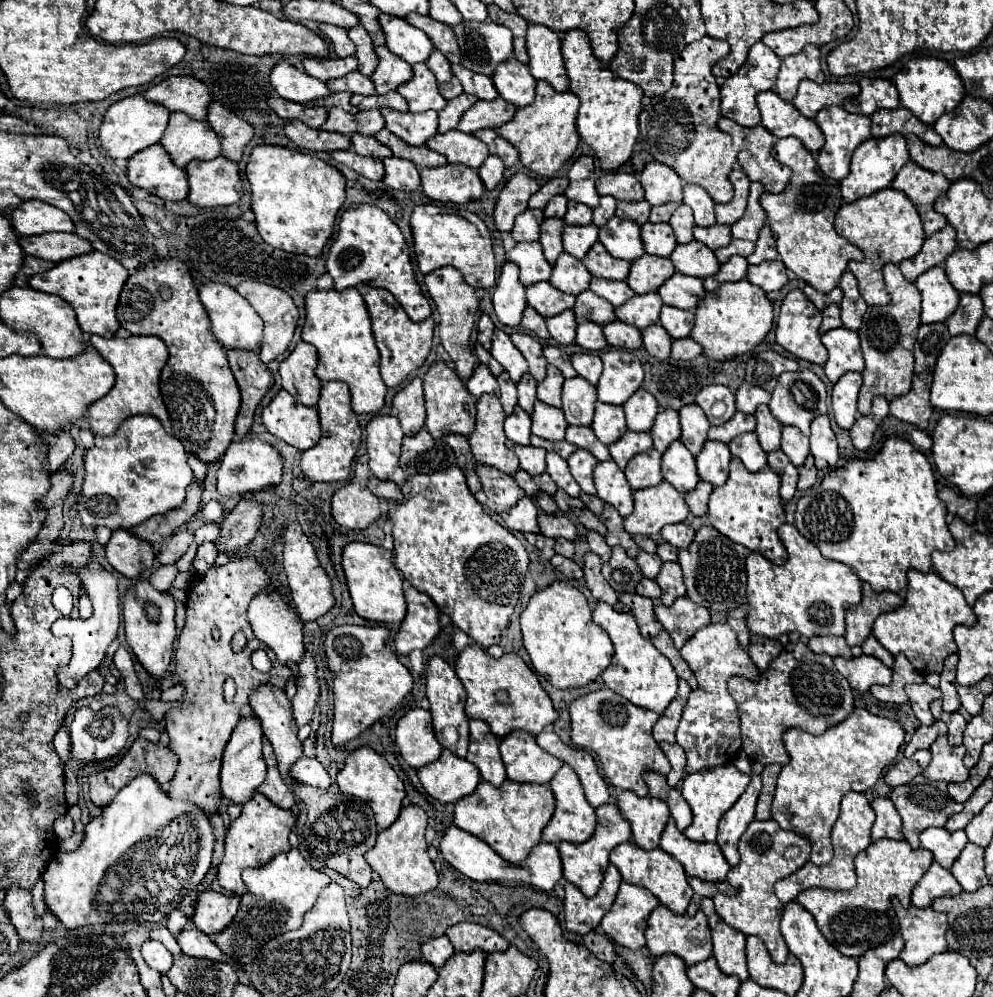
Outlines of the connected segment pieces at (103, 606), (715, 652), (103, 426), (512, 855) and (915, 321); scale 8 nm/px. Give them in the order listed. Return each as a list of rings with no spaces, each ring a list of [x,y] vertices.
[[[89,562],[83,570],[79,570],[79,576],[81,576],[81,586],[85,588],[87,596],[93,602],[93,616],[89,620],[57,620],[53,624],[55,636],[69,636],[73,640],[73,656],[71,656],[69,664],[61,666],[57,670],[59,688],[63,692],[73,690],[85,674],[89,674],[91,670],[95,670],[101,664],[101,660],[105,658],[105,650],[115,640],[117,630],[119,630],[119,622],[121,622],[117,580],[107,570],[103,570],[103,566],[99,562]]]
[[[709,624],[685,646],[681,648],[683,660],[693,670],[699,688],[689,694],[689,700],[683,708],[681,722],[677,726],[677,744],[687,754],[687,772],[699,772],[703,768],[715,768],[721,764],[729,764],[737,758],[741,750],[741,734],[739,734],[739,712],[735,700],[727,690],[727,680],[731,676],[745,676],[749,680],[759,678],[759,670],[749,658],[749,654],[739,646],[737,634],[729,624]]]
[[[91,336],[89,342],[101,354],[101,358],[113,366],[117,376],[117,382],[111,388],[111,392],[105,398],[93,402],[95,406],[87,410],[87,422],[91,426],[91,432],[99,436],[111,436],[127,418],[135,414],[153,414],[155,418],[161,420],[167,432],[173,432],[173,424],[169,420],[167,408],[159,392],[159,374],[167,364],[165,342],[157,336],[129,336],[129,338],[115,336],[111,340],[105,340],[101,336]]]
[[[505,780],[501,786],[479,782],[473,794],[455,804],[455,826],[487,842],[505,862],[521,864],[533,846],[541,842],[543,828],[555,810],[555,796],[545,784],[519,784]]]
[[[887,264],[883,268],[885,286],[891,294],[891,302],[887,306],[871,306],[865,312],[865,322],[857,330],[861,338],[861,350],[865,358],[863,386],[859,392],[859,414],[871,412],[871,400],[875,394],[885,398],[903,396],[911,390],[913,378],[913,344],[917,330],[921,326],[921,294],[915,284],[903,278],[897,264]]]

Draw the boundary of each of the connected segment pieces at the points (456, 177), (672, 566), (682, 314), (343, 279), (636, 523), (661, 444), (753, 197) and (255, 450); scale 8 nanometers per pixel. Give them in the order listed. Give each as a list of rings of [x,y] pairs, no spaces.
[[[447,164],[443,168],[423,168],[421,188],[425,196],[437,202],[465,204],[479,200],[485,192],[485,184],[479,174],[463,164]]]
[[[665,562],[661,566],[661,572],[655,578],[663,590],[661,602],[665,606],[671,606],[679,596],[685,594],[685,584],[683,584],[683,574],[679,562]]]
[[[663,306],[661,324],[669,332],[671,338],[685,338],[685,336],[689,336],[689,332],[693,328],[693,312]]]
[[[361,204],[343,212],[339,234],[327,256],[327,272],[335,280],[335,290],[345,290],[361,282],[371,284],[389,290],[413,322],[421,322],[431,316],[431,306],[415,280],[407,242],[399,226],[377,206]]]
[[[661,482],[653,488],[635,492],[635,510],[625,518],[625,530],[629,534],[655,536],[667,524],[683,522],[689,514],[683,494],[669,482]]]
[[[661,410],[655,418],[655,424],[651,428],[653,436],[653,446],[663,454],[667,446],[681,436],[681,424],[679,424],[679,414],[675,410]]]
[[[751,182],[751,192],[749,192],[749,204],[747,210],[743,214],[741,220],[737,220],[731,226],[733,238],[741,238],[741,240],[757,240],[759,230],[765,226],[765,210],[759,204],[761,194],[765,192],[765,188],[761,186],[761,182]]]
[[[257,438],[235,440],[229,444],[229,448],[221,458],[221,466],[217,470],[217,490],[221,496],[227,496],[227,498],[241,496],[241,494],[257,492],[279,484],[281,474],[283,474],[283,458],[271,444],[261,442]]]

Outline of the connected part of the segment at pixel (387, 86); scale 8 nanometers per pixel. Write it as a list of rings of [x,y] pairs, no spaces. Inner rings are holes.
[[[375,46],[375,52],[379,56],[379,66],[373,72],[373,82],[377,94],[387,94],[395,90],[399,84],[409,82],[413,78],[413,68],[407,62],[401,62],[387,46]]]

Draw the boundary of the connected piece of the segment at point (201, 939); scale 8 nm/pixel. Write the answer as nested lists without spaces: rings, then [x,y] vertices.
[[[195,926],[183,928],[177,936],[177,942],[179,942],[183,954],[197,956],[197,958],[231,962],[231,958],[225,958],[225,954],[221,954],[221,950],[217,950],[217,946],[211,942],[211,938],[207,934],[203,934],[201,930],[197,930]]]

